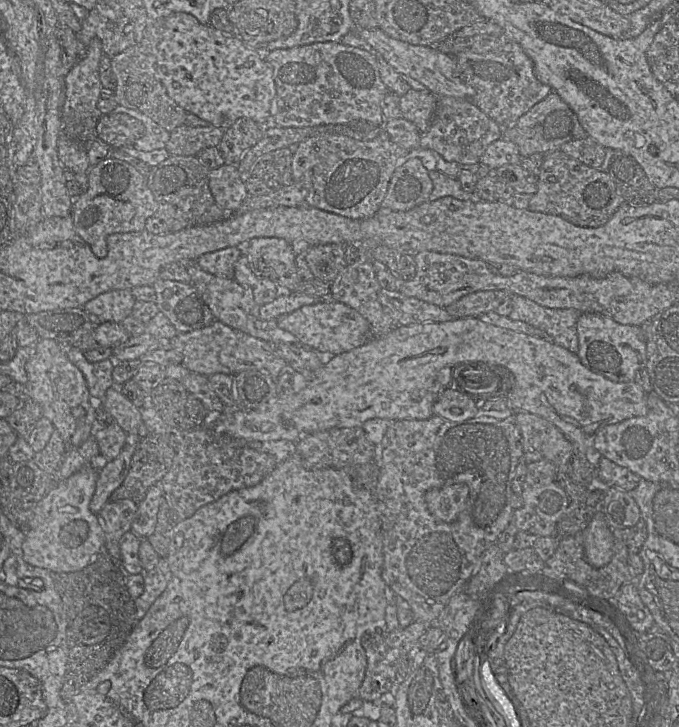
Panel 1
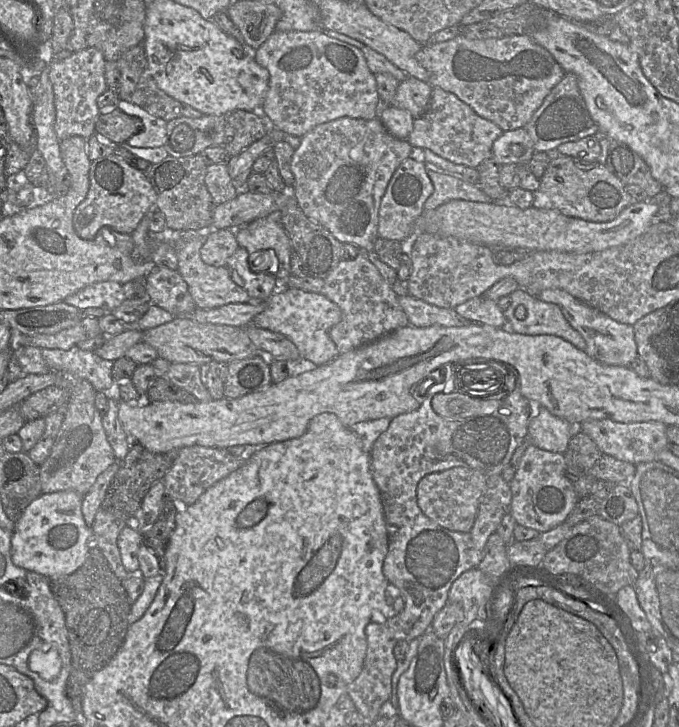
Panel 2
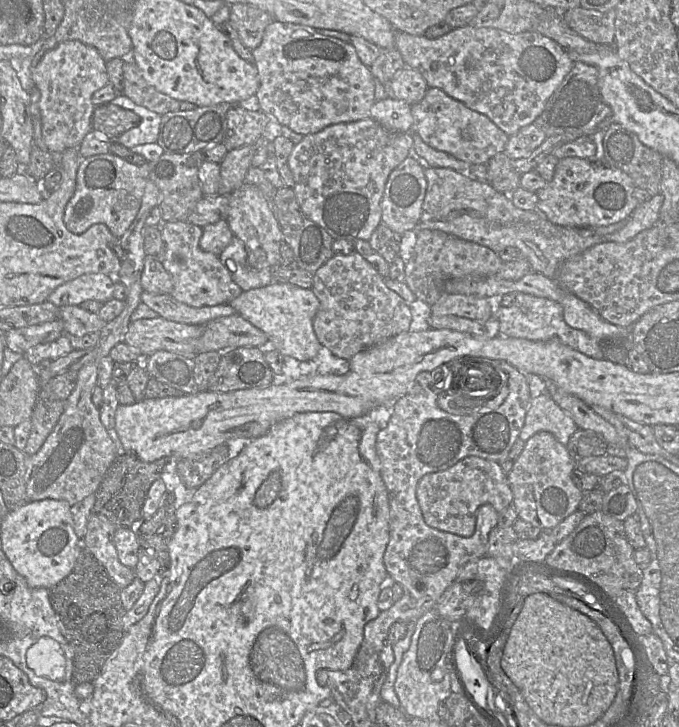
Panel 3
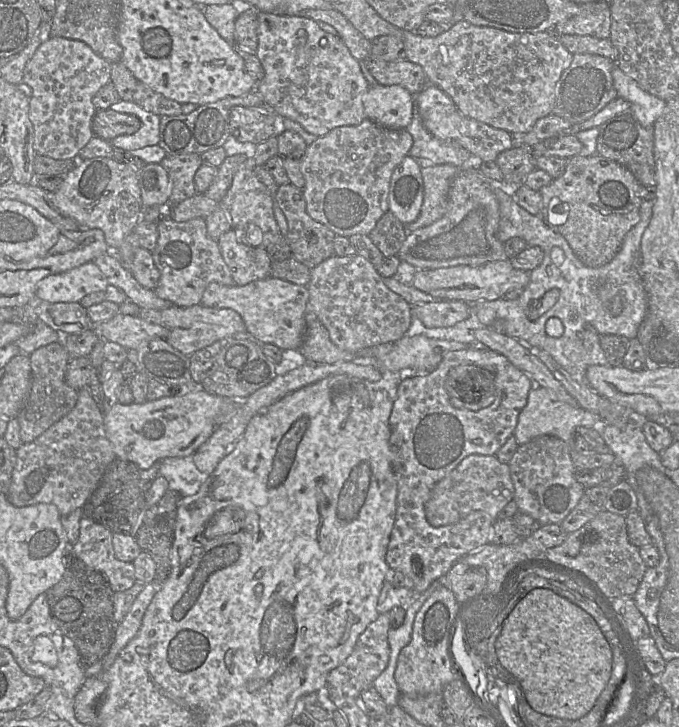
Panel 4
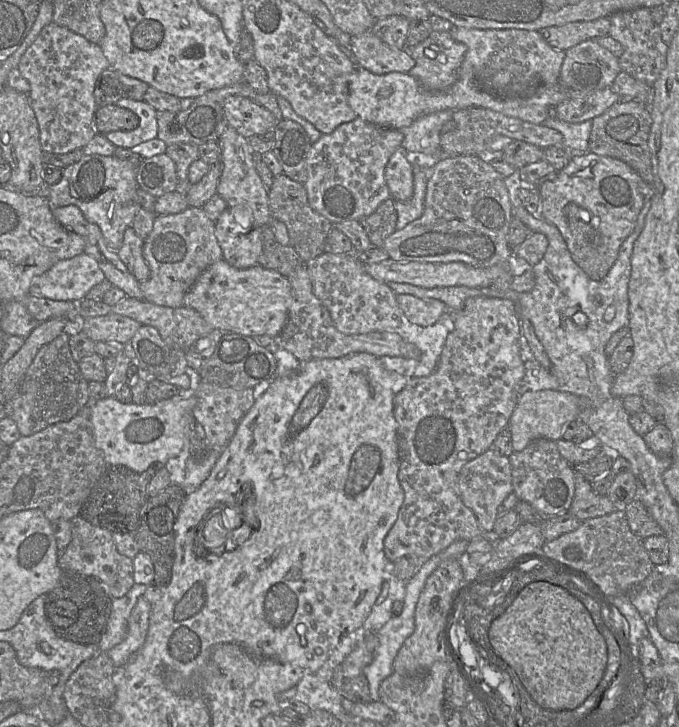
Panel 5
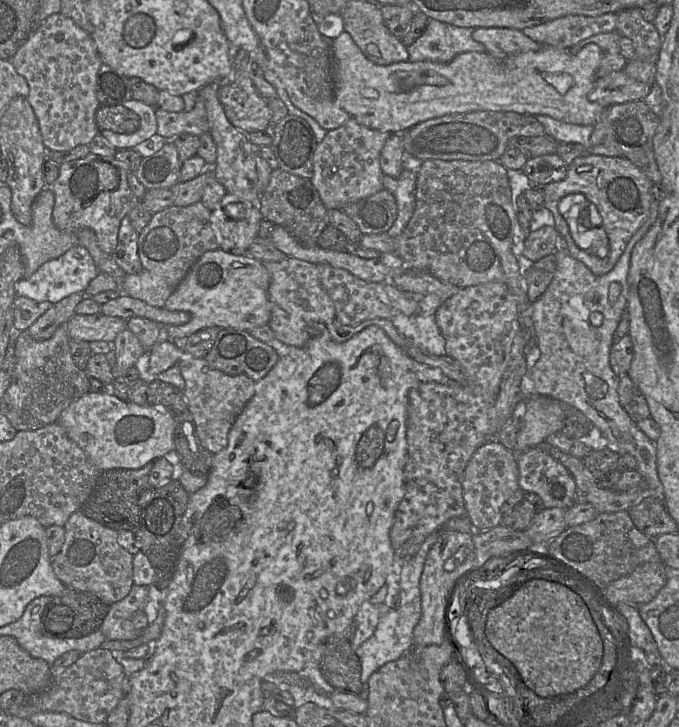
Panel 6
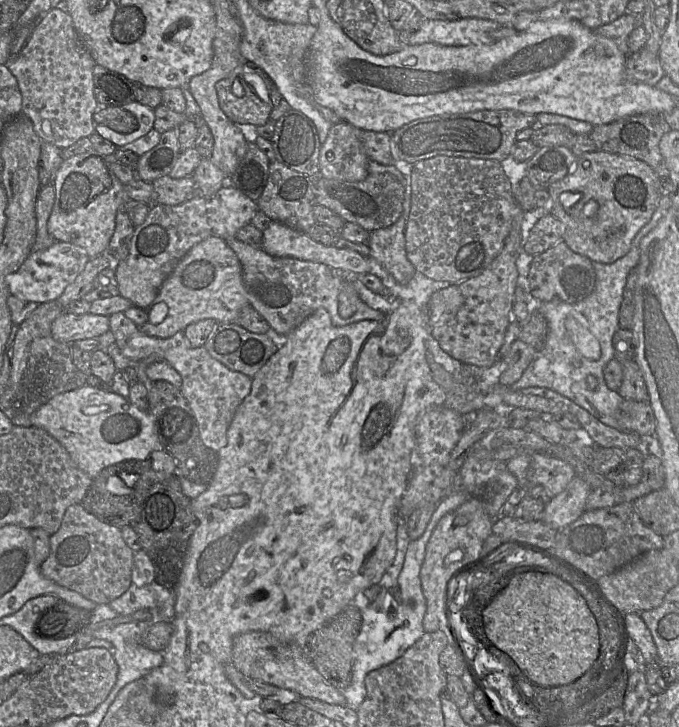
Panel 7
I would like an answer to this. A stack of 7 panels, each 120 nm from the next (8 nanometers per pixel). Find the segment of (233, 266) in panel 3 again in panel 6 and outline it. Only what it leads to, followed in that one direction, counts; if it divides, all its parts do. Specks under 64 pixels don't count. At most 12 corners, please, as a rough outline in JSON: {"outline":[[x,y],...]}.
{"outline":[[227,193],[211,211],[219,248],[247,254],[261,212]]}

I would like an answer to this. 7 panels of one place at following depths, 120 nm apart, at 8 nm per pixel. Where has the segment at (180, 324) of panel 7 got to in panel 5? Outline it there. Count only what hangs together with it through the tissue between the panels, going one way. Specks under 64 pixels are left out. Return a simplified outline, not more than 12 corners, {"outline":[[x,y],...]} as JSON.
{"outline":[[224,259],[183,300],[222,332],[274,338],[291,286]]}

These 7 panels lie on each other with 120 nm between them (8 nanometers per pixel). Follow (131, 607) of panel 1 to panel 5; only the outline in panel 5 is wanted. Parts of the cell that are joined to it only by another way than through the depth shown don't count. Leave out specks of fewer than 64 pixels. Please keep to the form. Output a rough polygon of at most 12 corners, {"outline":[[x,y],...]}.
{"outline":[[61,571],[46,620],[65,640],[99,645],[112,599],[97,578]]}

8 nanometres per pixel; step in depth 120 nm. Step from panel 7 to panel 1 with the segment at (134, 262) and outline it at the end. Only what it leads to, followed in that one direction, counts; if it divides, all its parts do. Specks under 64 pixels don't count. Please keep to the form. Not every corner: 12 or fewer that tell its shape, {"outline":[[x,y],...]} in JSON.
{"outline":[[186,264],[215,320],[273,343],[301,344],[258,318],[250,290]]}

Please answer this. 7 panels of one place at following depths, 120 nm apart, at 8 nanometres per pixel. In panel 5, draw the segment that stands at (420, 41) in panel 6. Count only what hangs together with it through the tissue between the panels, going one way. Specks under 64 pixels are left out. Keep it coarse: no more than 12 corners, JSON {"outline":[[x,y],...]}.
{"outline":[[432,31],[410,47],[409,73],[426,90],[458,79],[466,45]]}

